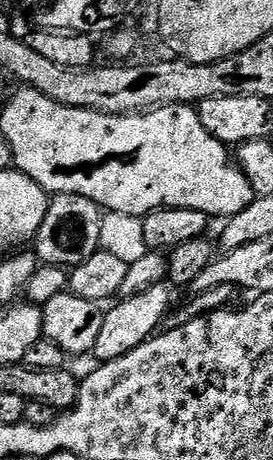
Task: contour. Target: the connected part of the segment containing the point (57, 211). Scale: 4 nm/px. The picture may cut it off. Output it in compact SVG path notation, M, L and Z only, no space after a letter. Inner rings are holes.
M57 194L47 203L45 218L33 239L33 253L44 266L74 268L98 252L104 211L93 200L76 194Z

